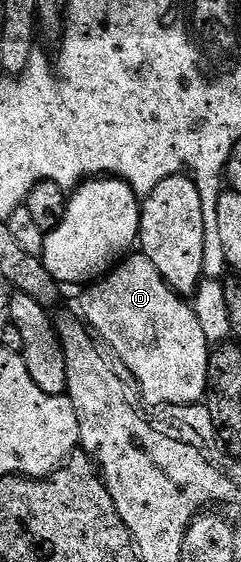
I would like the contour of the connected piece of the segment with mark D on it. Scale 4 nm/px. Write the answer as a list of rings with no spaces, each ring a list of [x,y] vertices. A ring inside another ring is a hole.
[[[128,255],[102,278],[84,287],[82,292],[82,319],[94,329],[104,345],[107,343],[119,355],[118,363],[123,363],[139,379],[139,392],[149,403],[155,404],[151,406],[197,404],[206,397],[211,348],[201,331],[201,322],[197,322],[194,307],[167,285],[147,256]]]

